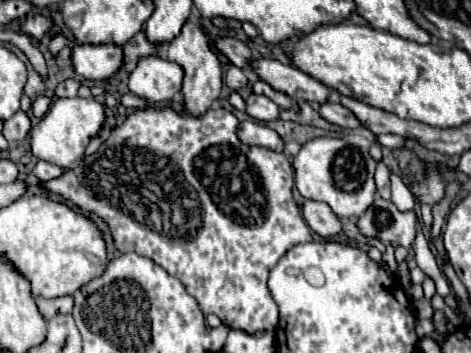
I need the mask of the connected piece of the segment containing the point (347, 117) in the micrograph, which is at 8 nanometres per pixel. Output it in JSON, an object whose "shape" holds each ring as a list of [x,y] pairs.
{"shape":[[[325,102],[325,104],[321,104],[321,106],[319,106],[319,114],[321,114],[321,118],[325,118],[327,122],[337,124],[337,126],[341,126],[341,128],[357,128],[357,126],[359,126],[357,118],[355,118],[347,108],[343,108],[343,106],[337,104],[337,102]]]}

